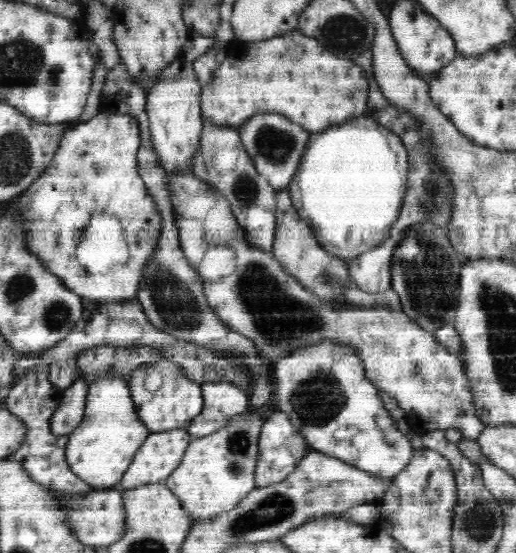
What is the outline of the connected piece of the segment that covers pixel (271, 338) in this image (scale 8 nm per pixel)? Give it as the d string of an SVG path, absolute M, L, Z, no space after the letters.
M185 172L168 178L168 187L178 229L182 229L182 217L196 219L206 223L206 229L212 233L212 246L232 246L237 252L234 273L204 280L203 291L216 316L231 330L252 340L267 364L322 340L352 346L362 358L366 378L377 391L388 392L402 410L420 420L427 432L446 432L456 428L464 438L477 441L486 426L476 414L476 406L472 402L474 394L464 372L464 362L440 344L435 334L422 329L403 311L382 307L340 308L310 294L293 275L284 271L272 253L246 241L232 208L230 211L212 211L216 207L212 186L202 182L194 173Z

